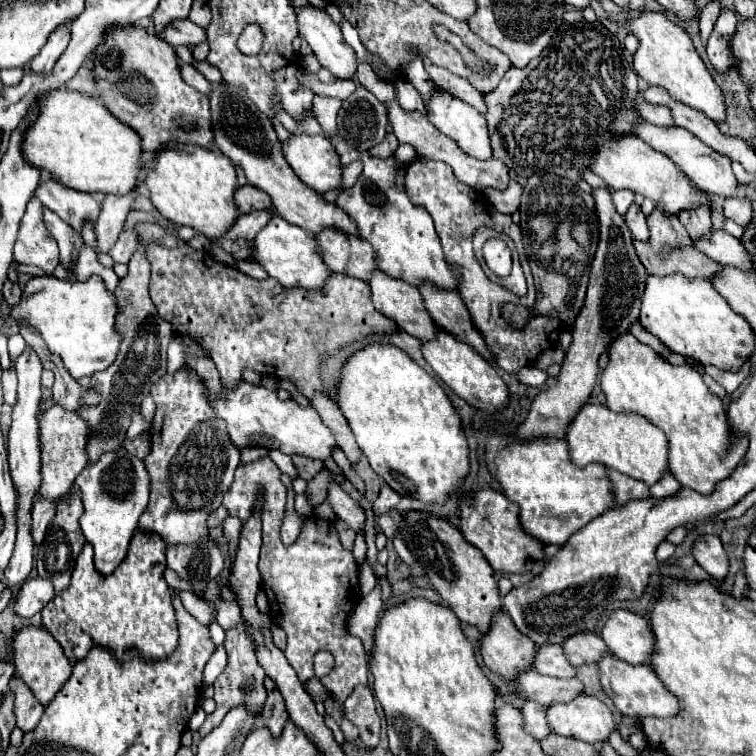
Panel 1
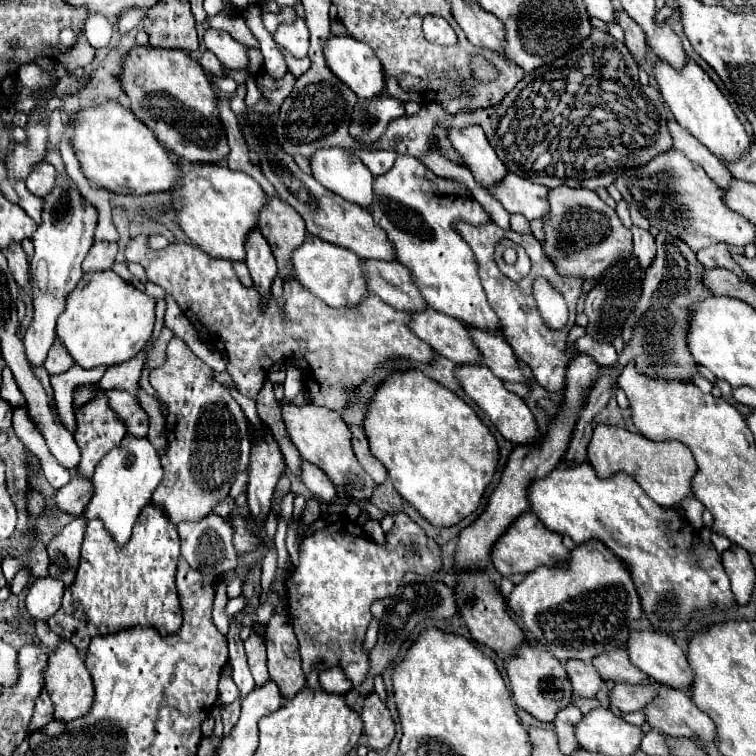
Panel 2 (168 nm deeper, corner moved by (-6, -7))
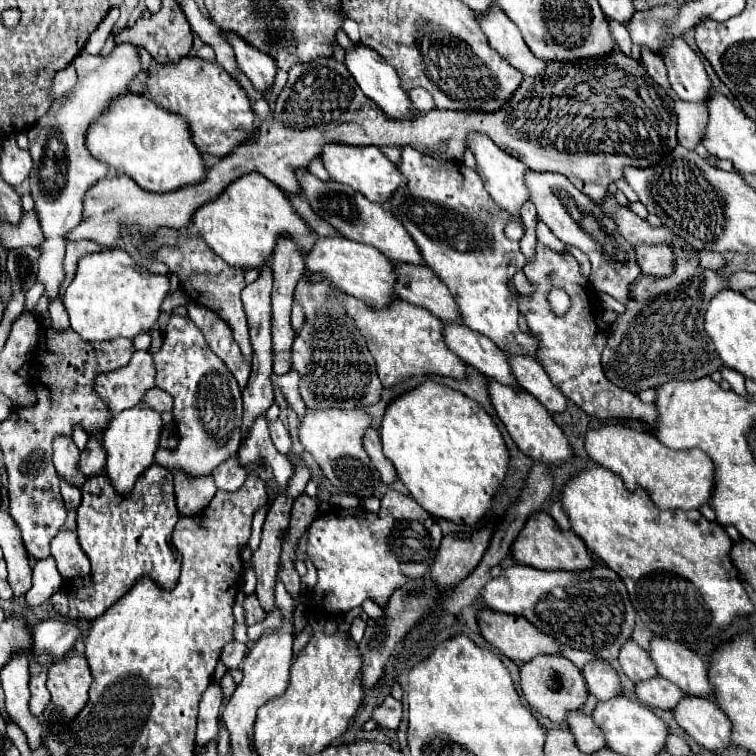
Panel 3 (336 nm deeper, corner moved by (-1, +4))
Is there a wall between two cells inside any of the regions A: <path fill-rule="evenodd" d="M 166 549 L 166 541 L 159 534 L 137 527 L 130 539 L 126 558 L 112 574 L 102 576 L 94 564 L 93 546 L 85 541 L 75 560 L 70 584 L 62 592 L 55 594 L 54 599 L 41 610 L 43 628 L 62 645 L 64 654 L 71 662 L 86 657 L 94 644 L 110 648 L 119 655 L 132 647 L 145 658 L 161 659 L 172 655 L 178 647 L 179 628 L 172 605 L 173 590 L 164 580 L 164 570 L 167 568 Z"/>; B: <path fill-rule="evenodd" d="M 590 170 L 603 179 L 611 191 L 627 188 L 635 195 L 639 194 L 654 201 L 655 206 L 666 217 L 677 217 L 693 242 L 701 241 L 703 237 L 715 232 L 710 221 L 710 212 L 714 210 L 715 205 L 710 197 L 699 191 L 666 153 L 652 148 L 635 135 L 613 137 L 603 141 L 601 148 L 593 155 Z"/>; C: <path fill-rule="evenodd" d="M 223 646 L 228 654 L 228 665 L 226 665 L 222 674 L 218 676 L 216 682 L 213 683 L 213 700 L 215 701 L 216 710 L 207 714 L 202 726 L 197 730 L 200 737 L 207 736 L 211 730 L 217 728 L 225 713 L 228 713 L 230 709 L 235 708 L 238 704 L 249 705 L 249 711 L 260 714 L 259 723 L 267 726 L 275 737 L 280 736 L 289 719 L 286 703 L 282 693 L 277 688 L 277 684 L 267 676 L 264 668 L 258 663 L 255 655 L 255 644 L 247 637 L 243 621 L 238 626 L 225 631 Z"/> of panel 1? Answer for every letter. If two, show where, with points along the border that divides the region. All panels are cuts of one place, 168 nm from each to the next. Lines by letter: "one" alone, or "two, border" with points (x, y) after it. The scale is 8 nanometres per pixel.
A: one
B: two, border (711, 210), (706, 206), (699, 206), (694, 210), (684, 210), (676, 216)
C: two, border (266, 674), (263, 680), (266, 696), (260, 713)

